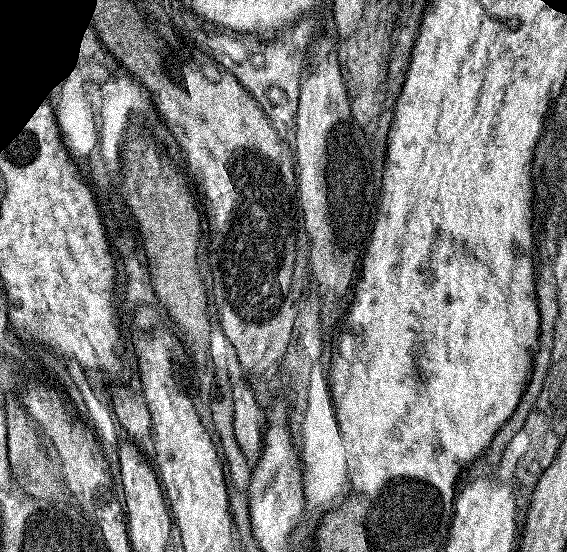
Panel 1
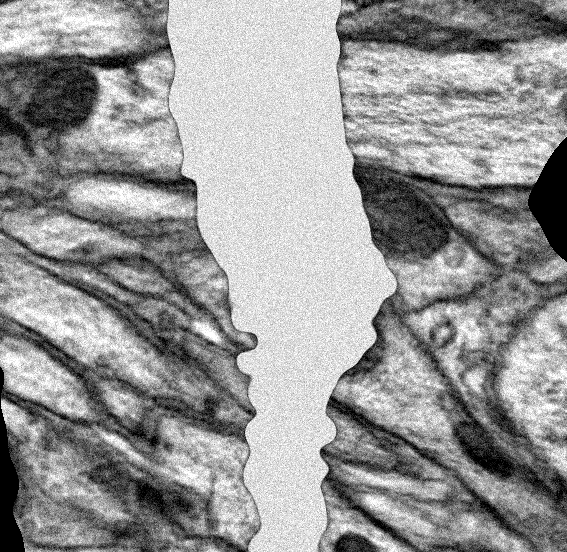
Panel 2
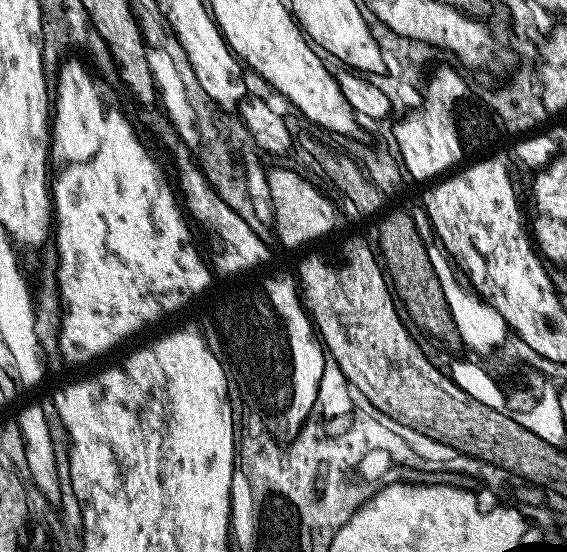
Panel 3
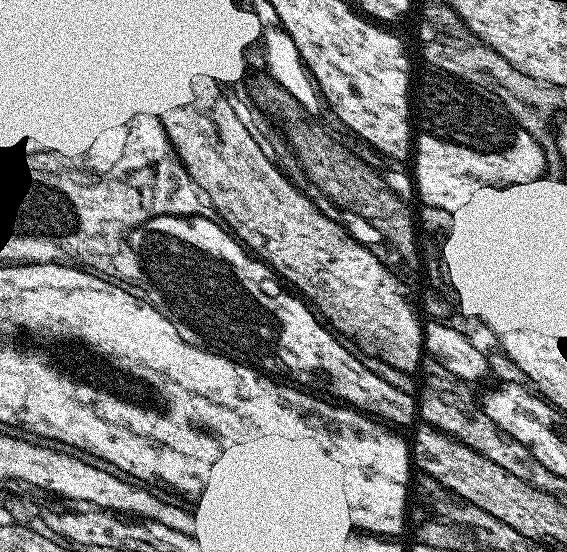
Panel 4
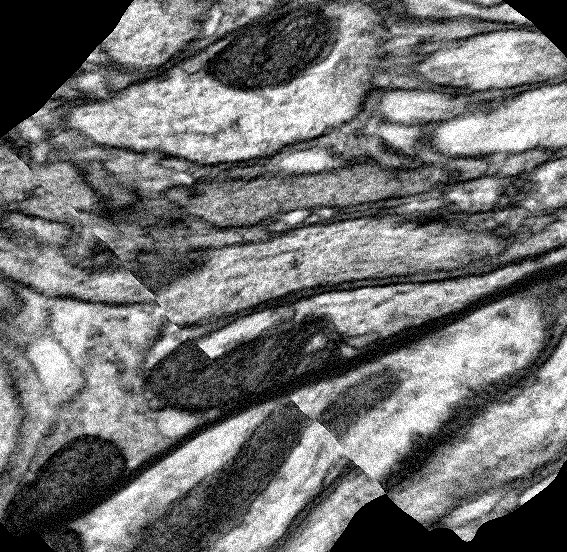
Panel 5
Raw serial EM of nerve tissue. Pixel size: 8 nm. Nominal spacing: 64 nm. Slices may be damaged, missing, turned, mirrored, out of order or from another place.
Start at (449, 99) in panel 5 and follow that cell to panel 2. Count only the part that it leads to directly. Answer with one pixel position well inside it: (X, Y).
(125, 404)

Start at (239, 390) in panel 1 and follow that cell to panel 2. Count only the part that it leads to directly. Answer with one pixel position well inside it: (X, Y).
(133, 274)

